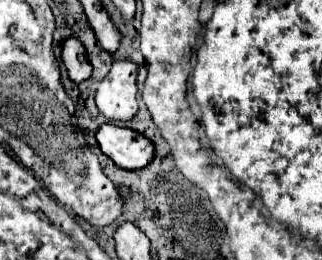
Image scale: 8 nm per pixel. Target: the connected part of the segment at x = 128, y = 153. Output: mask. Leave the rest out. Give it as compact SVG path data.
M103 124L99 128L97 142L101 146L101 152L125 170L145 168L155 154L151 140L147 140L139 132L133 134L133 130L119 128L113 124Z

